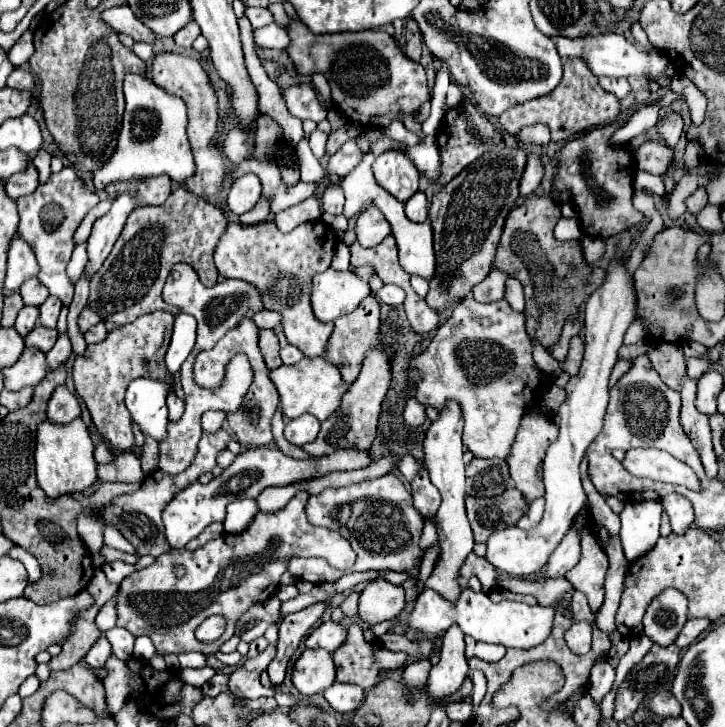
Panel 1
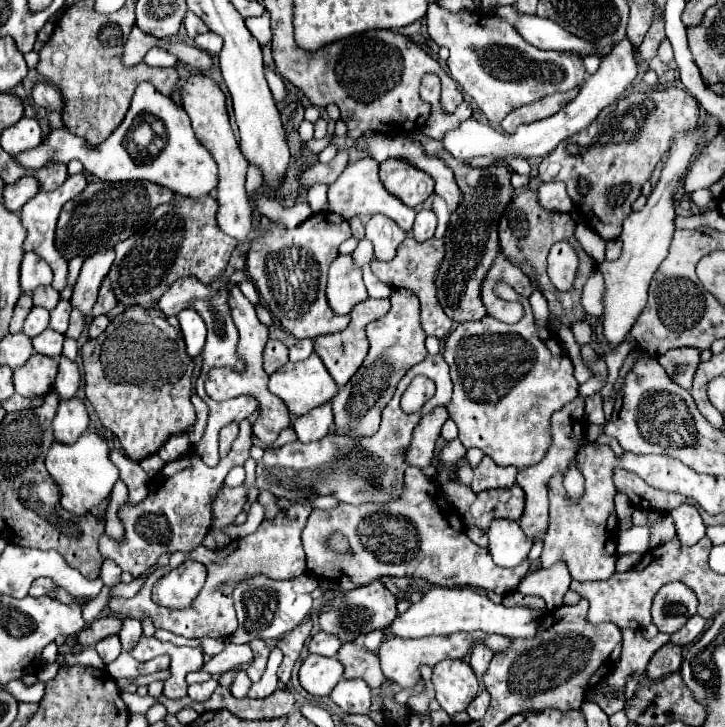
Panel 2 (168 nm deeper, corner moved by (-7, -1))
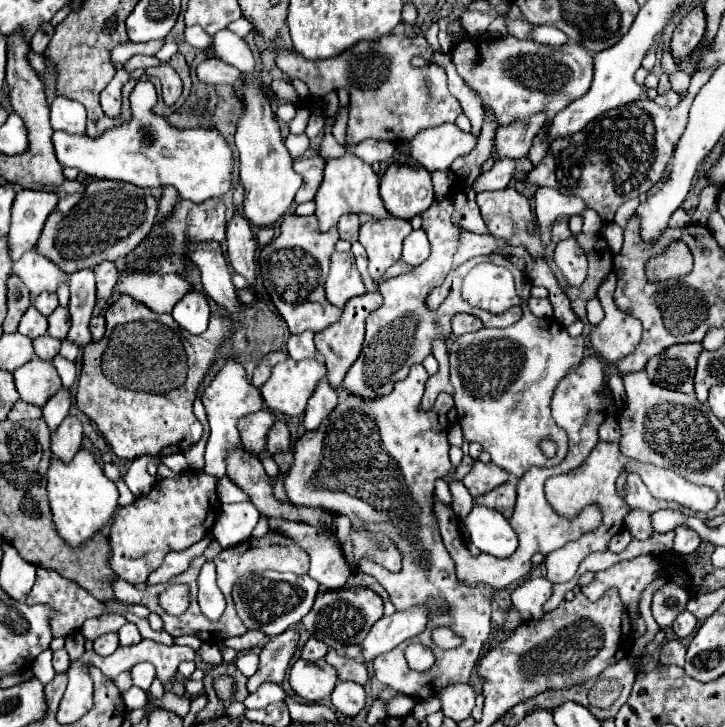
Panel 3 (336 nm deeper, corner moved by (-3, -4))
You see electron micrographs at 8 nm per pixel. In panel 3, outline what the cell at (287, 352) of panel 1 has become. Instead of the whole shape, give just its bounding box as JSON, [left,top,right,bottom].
[287,330,317,360]

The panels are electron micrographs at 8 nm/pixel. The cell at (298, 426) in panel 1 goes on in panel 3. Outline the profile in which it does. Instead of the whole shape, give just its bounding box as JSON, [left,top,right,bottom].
[305,378,337,430]

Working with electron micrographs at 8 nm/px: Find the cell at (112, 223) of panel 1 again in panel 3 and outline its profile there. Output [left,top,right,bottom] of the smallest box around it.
[67,270,95,348]

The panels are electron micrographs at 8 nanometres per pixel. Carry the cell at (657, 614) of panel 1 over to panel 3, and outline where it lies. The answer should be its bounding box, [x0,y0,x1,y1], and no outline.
[653,582,689,628]

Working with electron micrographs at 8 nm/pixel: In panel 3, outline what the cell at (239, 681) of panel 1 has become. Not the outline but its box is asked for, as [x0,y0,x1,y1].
[245,682,285,710]

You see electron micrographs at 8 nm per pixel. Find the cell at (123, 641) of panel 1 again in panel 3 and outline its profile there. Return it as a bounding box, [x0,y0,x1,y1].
[119,622,141,646]

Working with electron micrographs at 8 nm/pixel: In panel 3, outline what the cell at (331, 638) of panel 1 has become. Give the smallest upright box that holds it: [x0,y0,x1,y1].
[301,638,327,662]

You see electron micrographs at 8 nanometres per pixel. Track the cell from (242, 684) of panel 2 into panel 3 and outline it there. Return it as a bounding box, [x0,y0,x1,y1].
[235,652,259,678]

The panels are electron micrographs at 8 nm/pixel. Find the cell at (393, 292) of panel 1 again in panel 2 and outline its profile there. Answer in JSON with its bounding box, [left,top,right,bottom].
[363,265,393,299]

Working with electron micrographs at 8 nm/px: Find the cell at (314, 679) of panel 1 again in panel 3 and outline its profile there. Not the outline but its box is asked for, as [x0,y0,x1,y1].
[289,660,337,702]

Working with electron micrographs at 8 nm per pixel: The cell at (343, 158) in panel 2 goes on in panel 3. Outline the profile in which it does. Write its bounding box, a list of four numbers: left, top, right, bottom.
[293,156,325,204]

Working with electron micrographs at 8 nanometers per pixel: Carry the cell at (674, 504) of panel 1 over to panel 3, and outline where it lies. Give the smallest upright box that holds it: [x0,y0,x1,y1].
[673,526,701,556]

